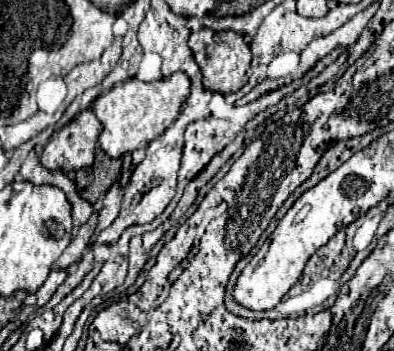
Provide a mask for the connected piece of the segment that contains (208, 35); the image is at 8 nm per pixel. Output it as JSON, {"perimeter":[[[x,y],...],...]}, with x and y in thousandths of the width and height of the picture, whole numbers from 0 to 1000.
{"perimeter":[[[513,77],[508,88],[482,100],[482,140],[492,151],[497,179],[513,197],[518,214],[518,248],[553,265],[599,265],[614,242],[635,225],[635,134],[619,117],[619,100],[604,100],[604,88],[543,88],[528,77]]]}

